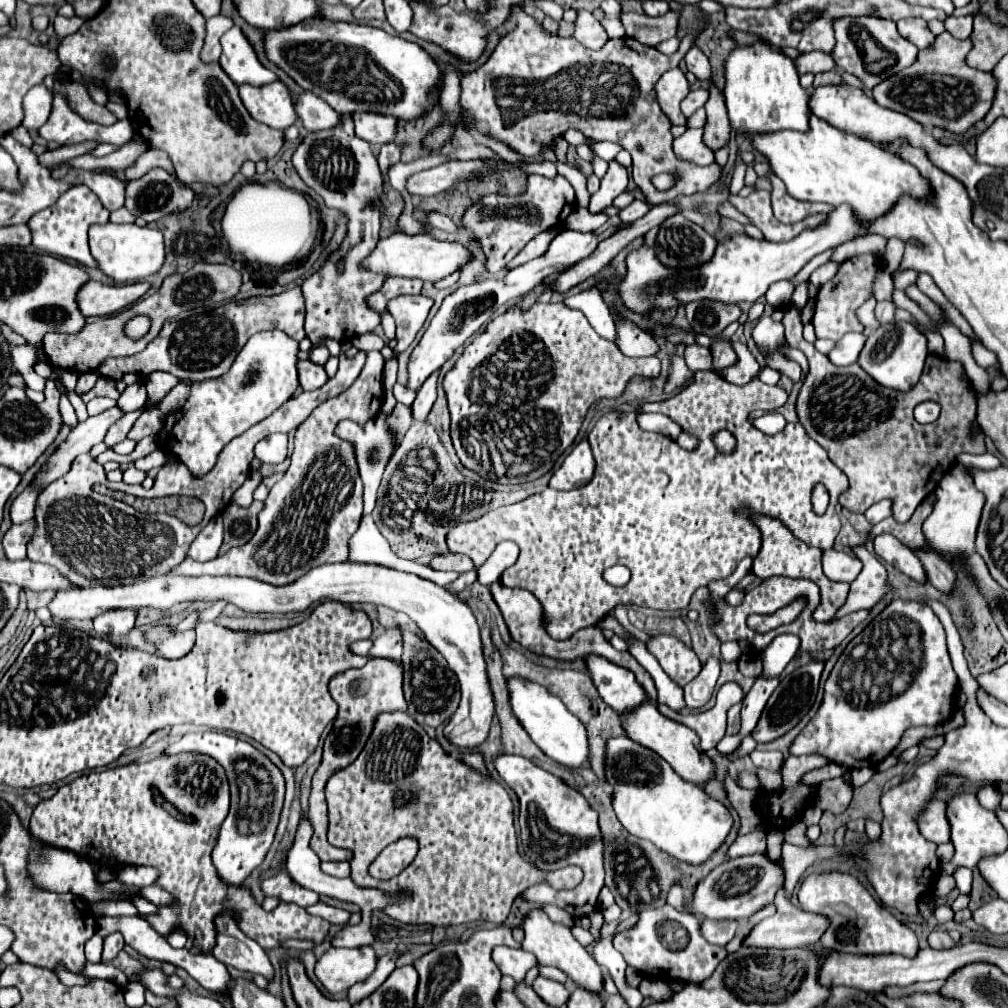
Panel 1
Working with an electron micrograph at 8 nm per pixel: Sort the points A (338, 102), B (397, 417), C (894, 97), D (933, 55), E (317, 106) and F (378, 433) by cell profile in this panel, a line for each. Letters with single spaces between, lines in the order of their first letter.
A
B
C D
E
F

